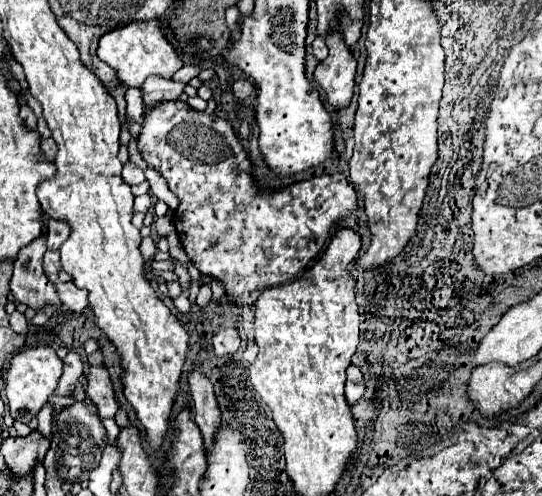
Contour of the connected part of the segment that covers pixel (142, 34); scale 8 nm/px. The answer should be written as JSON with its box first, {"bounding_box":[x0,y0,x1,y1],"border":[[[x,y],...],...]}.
{"bounding_box":[97,21,181,87],"border":[[[133,21],[121,29],[113,29],[99,39],[97,55],[111,69],[115,69],[117,79],[125,87],[141,87],[149,75],[159,75],[171,79],[173,73],[181,67],[181,57],[169,47],[167,39],[161,35],[159,21]]]}

